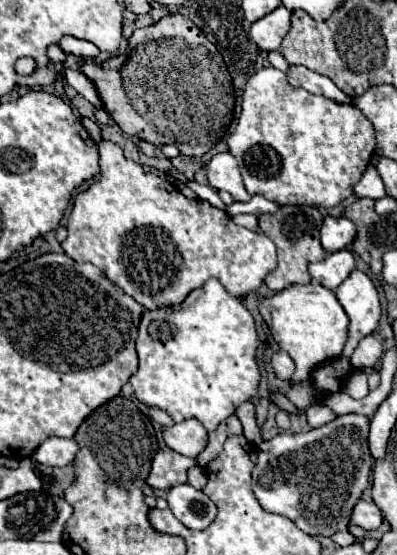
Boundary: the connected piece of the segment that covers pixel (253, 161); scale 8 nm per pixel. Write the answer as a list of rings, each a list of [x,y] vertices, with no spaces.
[[[261,68],[255,72],[243,92],[243,112],[237,130],[227,140],[229,152],[235,156],[245,188],[251,196],[261,194],[279,206],[307,204],[331,208],[353,194],[353,186],[369,166],[375,150],[375,132],[371,122],[353,104],[335,104],[325,96],[315,96],[287,82],[285,72],[277,68]]]

